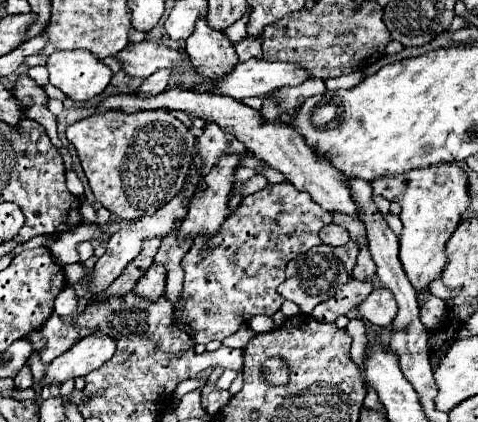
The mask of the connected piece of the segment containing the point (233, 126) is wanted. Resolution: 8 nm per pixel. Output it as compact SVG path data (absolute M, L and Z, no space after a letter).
M171 87L159 95L141 97L137 93L115 93L105 97L97 113L105 111L123 111L123 113L135 113L135 111L151 111L151 109L165 109L165 111L183 111L189 117L199 117L207 123L215 123L223 127L223 131L235 135L257 159L265 161L279 173L283 173L299 191L309 193L323 209L327 211L341 211L351 217L357 215L357 207L349 195L349 187L345 187L345 175L331 167L331 163L323 157L315 157L313 149L305 143L305 139L293 131L291 125L285 125L281 121L267 121L259 115L259 111L243 105L237 99L231 99L227 95L215 95L211 91L195 91L195 89L183 89L183 87Z

